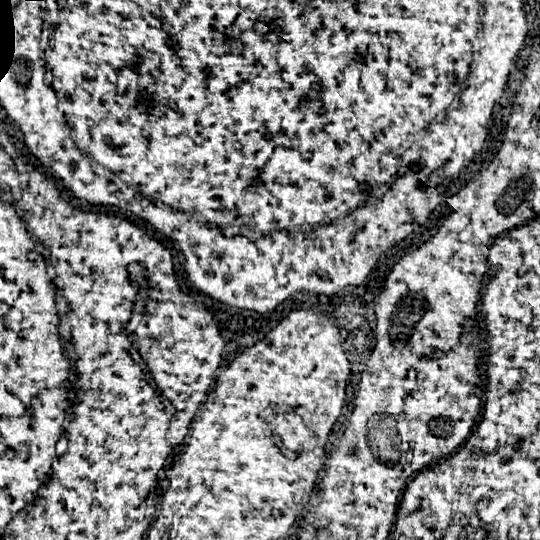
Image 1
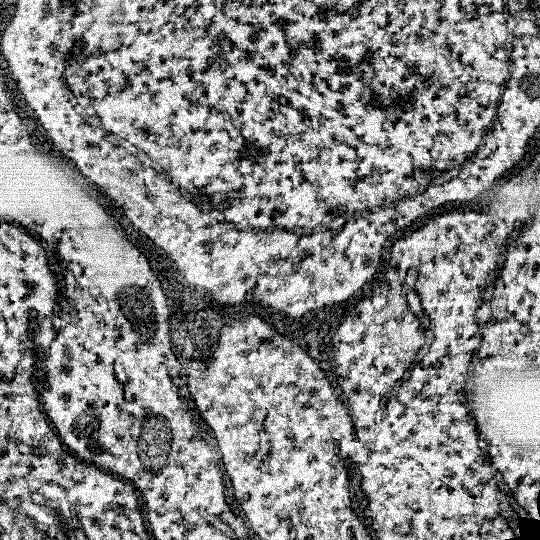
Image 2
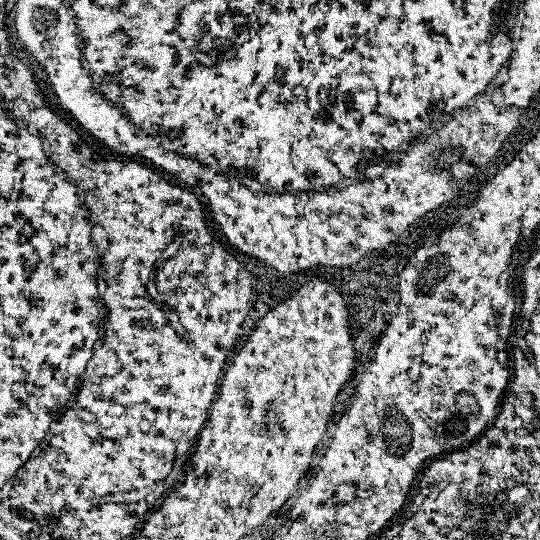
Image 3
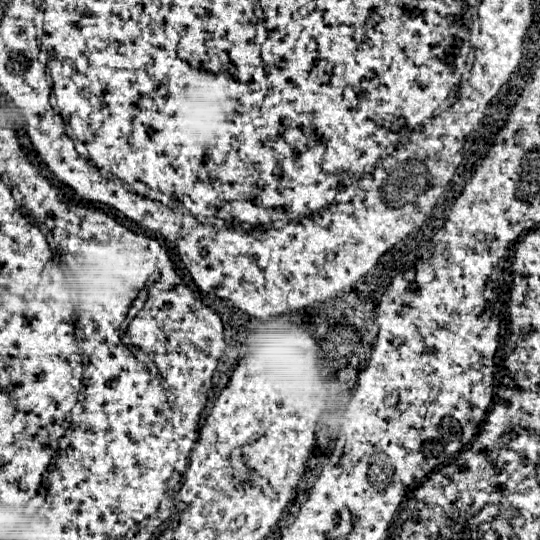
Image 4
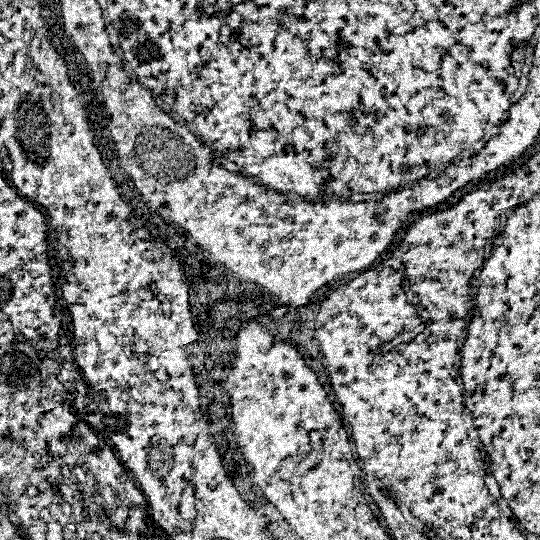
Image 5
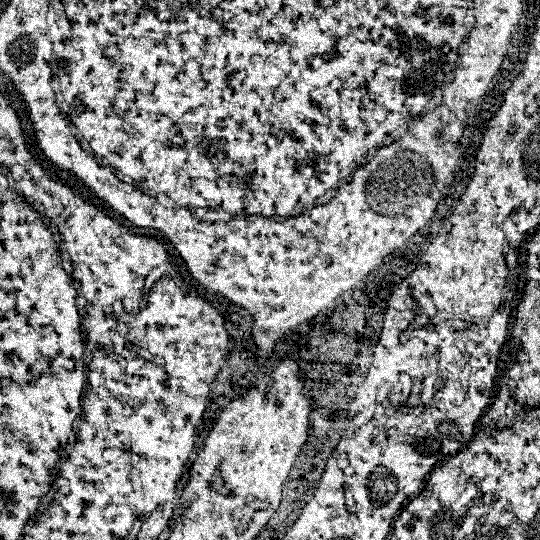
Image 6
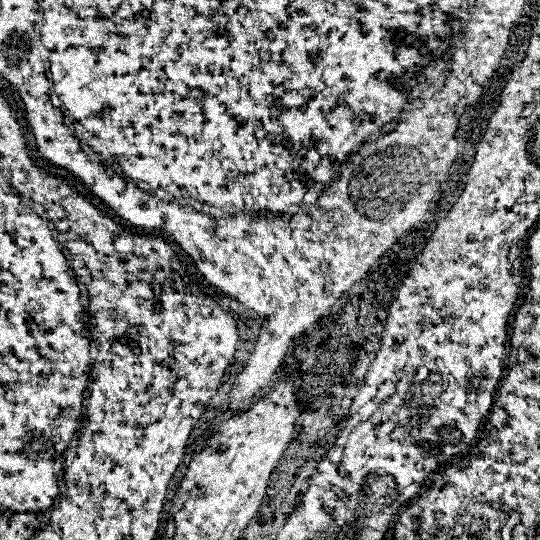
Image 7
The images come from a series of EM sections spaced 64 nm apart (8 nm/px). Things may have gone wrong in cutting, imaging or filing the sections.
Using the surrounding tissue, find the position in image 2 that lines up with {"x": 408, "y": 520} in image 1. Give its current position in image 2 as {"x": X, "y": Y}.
{"x": 132, "y": 521}

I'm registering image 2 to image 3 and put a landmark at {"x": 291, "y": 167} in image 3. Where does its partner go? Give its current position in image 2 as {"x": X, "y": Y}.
{"x": 299, "y": 201}

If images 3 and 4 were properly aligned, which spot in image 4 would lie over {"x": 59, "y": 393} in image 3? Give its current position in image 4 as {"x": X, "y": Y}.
{"x": 48, "y": 437}

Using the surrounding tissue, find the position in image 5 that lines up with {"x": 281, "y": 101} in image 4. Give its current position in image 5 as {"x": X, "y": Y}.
{"x": 291, "y": 71}

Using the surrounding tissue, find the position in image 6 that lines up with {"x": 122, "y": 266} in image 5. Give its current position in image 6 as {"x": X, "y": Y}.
{"x": 444, "y": 296}

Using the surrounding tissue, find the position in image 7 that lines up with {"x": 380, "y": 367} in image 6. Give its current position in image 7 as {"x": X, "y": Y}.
{"x": 380, "y": 368}

